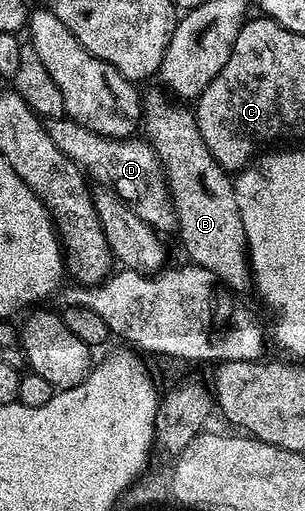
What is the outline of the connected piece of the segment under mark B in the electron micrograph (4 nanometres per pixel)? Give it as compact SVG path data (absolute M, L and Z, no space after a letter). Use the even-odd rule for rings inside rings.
M167 93L152 94L143 99L142 102L142 130L145 130L146 141L152 147L152 151L158 156L161 171L168 184L168 194L172 197L172 207L176 213L176 230L180 234L180 242L184 245L184 250L189 254L191 261L197 266L208 269L213 276L221 283L228 285L232 290L249 289L252 286L252 268L248 264L248 241L246 240L246 232L242 228L242 216L238 212L238 200L236 199L236 188L233 179L230 177L229 171L223 170L222 167L214 160L214 156L210 156L210 150L206 148L206 144L202 140L202 132L198 132L198 124L196 123L196 115L187 105L181 104L179 101L173 100Z

